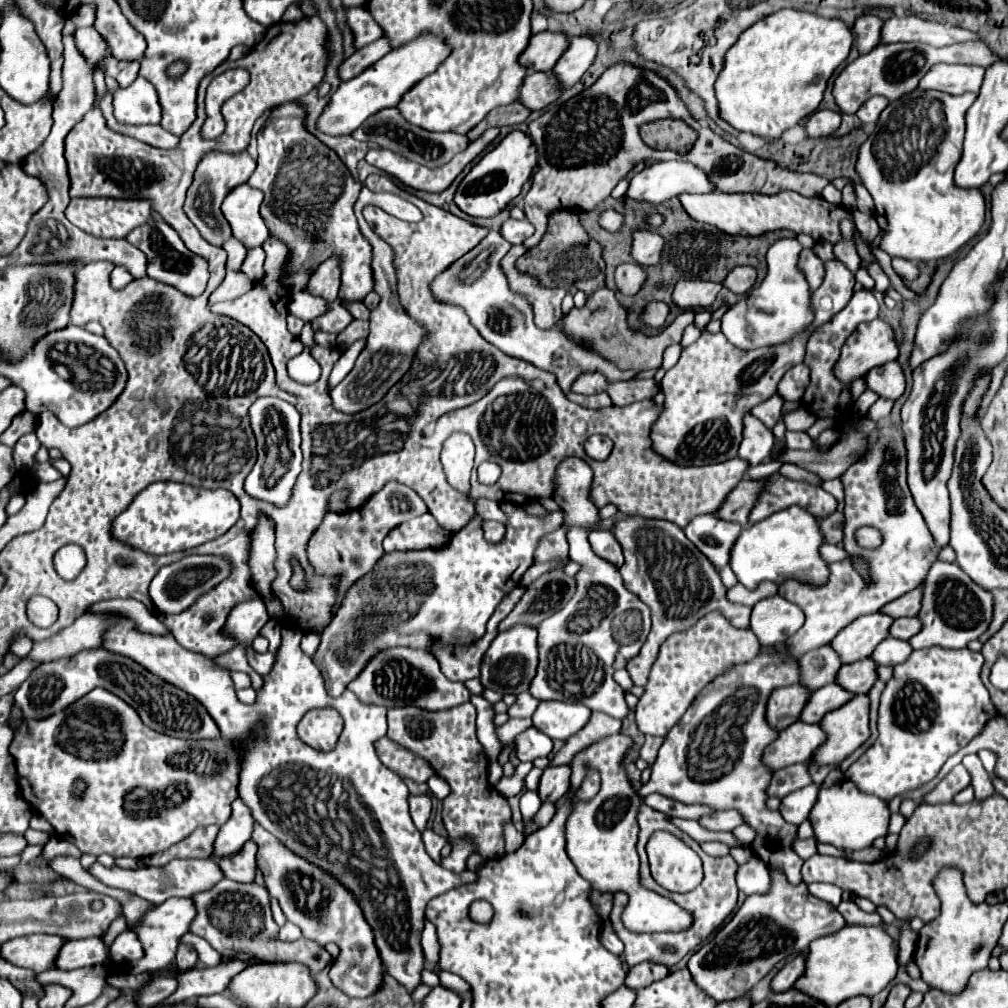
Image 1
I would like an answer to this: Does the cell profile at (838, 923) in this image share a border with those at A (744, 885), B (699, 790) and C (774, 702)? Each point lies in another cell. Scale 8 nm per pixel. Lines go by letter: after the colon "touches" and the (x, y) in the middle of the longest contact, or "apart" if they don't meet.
A: touches (769, 888)
B: touches (785, 878)
C: apart

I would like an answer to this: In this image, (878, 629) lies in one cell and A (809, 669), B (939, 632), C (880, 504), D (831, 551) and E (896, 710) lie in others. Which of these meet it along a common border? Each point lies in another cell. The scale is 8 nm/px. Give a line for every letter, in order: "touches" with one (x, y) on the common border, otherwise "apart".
A: touches (836, 654)
B: apart
C: touches (851, 622)
D: apart
E: apart

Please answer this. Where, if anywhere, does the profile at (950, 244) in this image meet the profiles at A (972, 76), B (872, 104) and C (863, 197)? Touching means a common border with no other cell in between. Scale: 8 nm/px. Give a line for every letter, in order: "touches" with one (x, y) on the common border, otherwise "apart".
A: touches (945, 92)
B: touches (878, 117)
C: touches (871, 196)

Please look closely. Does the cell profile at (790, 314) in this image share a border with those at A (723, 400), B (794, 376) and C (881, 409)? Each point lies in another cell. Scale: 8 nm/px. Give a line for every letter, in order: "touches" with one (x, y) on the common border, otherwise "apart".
A: touches (773, 344)
B: apart
C: apart

